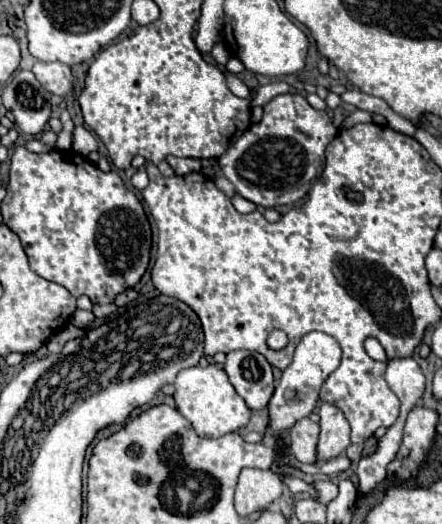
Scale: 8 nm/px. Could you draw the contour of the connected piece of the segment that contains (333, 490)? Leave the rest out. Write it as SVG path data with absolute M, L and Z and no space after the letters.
M321 480L321 482L317 482L315 484L315 488L317 488L317 492L319 490L323 490L323 502L331 502L331 500L335 500L335 496L339 494L339 488L337 488L337 484L335 482L331 482L331 480Z

